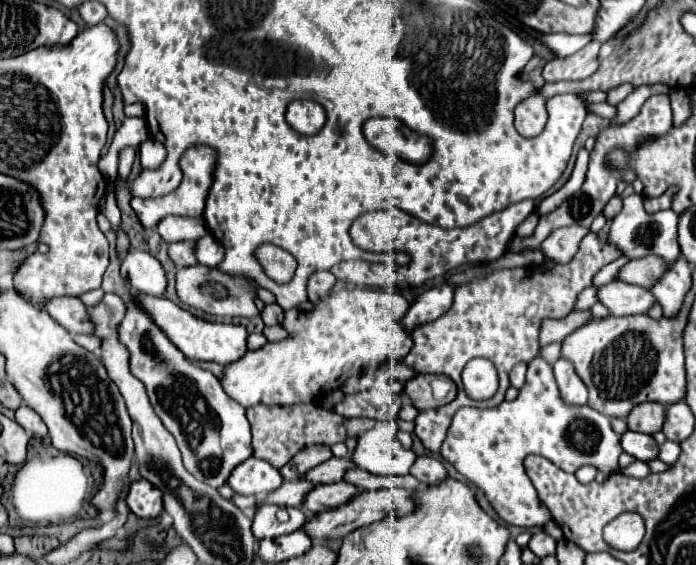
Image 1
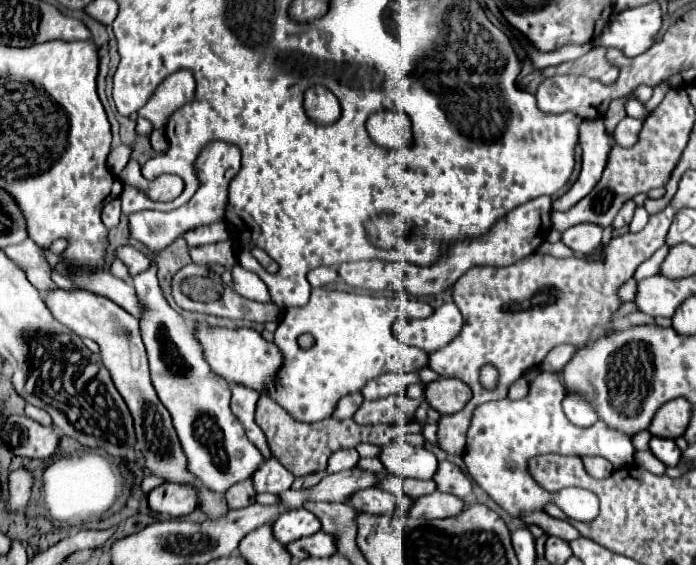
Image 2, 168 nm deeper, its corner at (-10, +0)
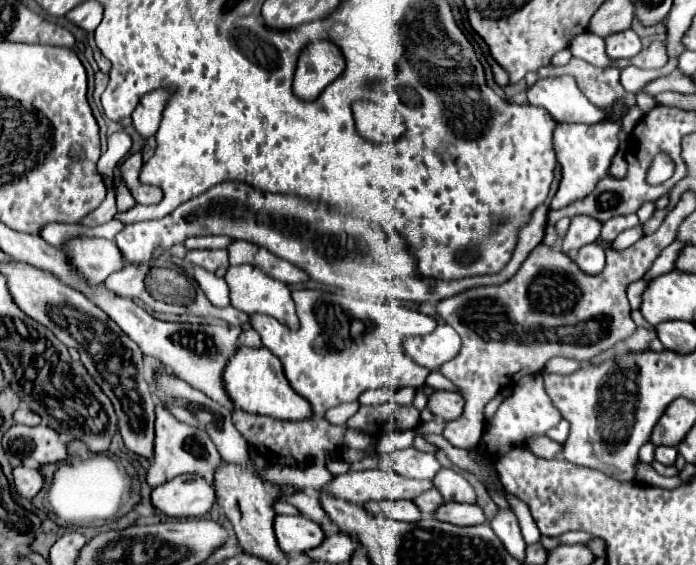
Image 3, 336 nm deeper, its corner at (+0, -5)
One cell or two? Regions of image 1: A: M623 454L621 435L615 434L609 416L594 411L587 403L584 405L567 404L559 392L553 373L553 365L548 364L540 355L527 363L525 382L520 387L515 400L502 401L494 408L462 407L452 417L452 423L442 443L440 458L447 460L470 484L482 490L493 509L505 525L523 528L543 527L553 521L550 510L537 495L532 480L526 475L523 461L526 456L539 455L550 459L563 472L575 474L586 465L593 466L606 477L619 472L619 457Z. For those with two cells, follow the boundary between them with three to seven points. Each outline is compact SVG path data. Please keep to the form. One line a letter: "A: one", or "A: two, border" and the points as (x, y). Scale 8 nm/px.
A: one

